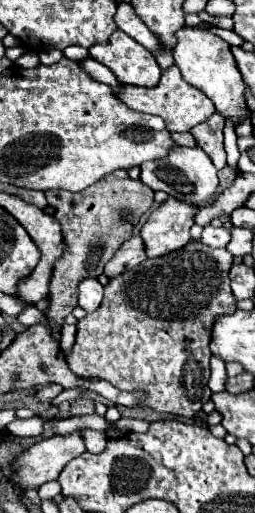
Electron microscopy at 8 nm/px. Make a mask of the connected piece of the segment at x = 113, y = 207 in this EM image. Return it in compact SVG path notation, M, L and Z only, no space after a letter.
M111 172L111 176L103 176L103 180L97 180L83 192L51 190L45 192L45 196L49 206L55 208L55 218L61 222L67 244L67 252L55 264L49 288L49 318L53 318L57 324L63 324L65 316L71 314L77 306L79 282L103 274L105 264L133 234L133 228L139 224L141 216L151 208L153 190L147 188L141 180L125 178L125 172Z

